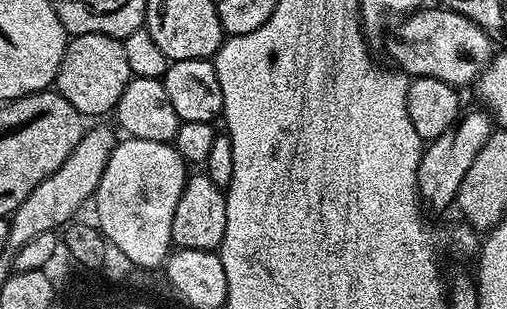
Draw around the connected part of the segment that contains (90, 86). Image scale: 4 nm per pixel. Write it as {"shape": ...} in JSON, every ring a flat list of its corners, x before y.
{"shape":[[89,33,74,36,68,42,59,72,55,75,54,86,60,95,84,117,114,112,125,85,132,79,129,61,125,61,125,49,120,40,108,35]]}

